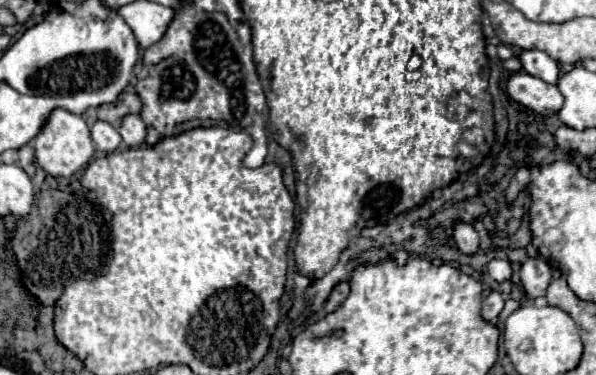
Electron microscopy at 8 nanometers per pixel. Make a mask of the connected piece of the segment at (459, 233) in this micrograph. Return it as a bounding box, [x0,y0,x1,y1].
[454,222,480,256]

